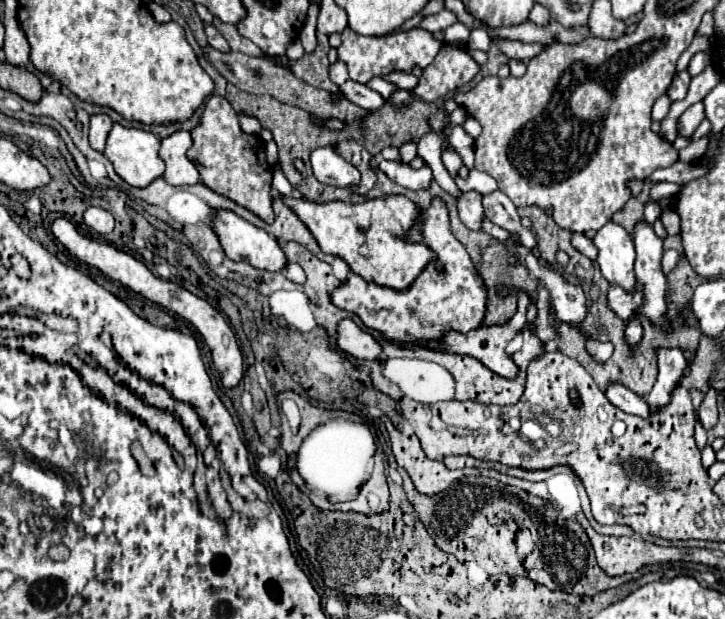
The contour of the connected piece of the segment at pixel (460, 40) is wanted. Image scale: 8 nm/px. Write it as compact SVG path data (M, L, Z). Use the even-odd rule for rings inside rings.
M456 22L448 30L444 30L444 42L450 46L468 44L468 36L470 36L470 28L464 26L462 22Z

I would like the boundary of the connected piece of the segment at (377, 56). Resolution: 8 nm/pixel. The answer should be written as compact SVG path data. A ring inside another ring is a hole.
M416 26L410 28L406 32L398 32L394 36L380 36L380 38L366 38L356 34L350 28L344 28L342 32L342 44L338 46L338 60L342 60L348 66L348 74L354 82L366 84L370 82L374 76L384 76L390 72L412 72L416 66L420 66L422 70L432 64L432 60L436 58L436 54L442 48L442 40L436 40L432 32Z

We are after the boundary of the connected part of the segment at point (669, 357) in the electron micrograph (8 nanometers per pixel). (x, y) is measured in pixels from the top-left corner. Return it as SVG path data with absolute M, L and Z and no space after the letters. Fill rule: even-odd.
M676 348L658 350L658 378L646 398L652 412L658 412L662 406L670 404L672 392L680 386L680 380L686 374L686 370L688 362L680 350Z

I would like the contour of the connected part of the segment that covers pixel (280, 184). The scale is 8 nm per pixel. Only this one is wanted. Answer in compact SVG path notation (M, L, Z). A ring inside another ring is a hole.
M280 170L273 171L272 188L278 193L294 198L304 198L300 191L296 190L286 179Z

